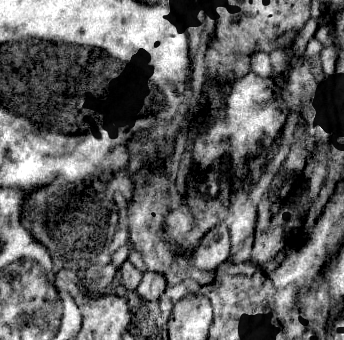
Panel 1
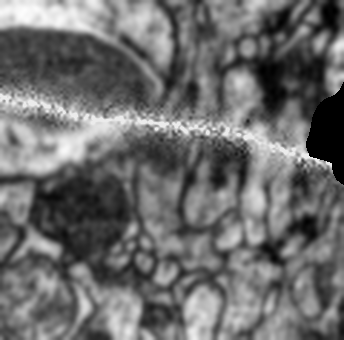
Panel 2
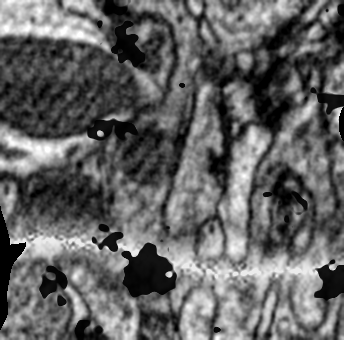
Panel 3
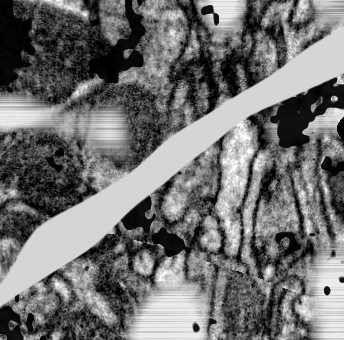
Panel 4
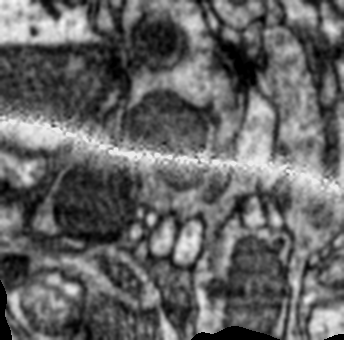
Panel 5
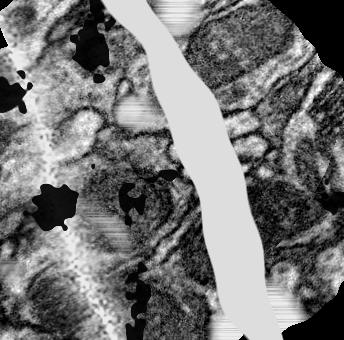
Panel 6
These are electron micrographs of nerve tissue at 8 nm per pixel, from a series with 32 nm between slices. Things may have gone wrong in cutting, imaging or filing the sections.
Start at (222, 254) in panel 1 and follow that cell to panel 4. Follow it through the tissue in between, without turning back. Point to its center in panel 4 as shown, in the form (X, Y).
(211, 238)

